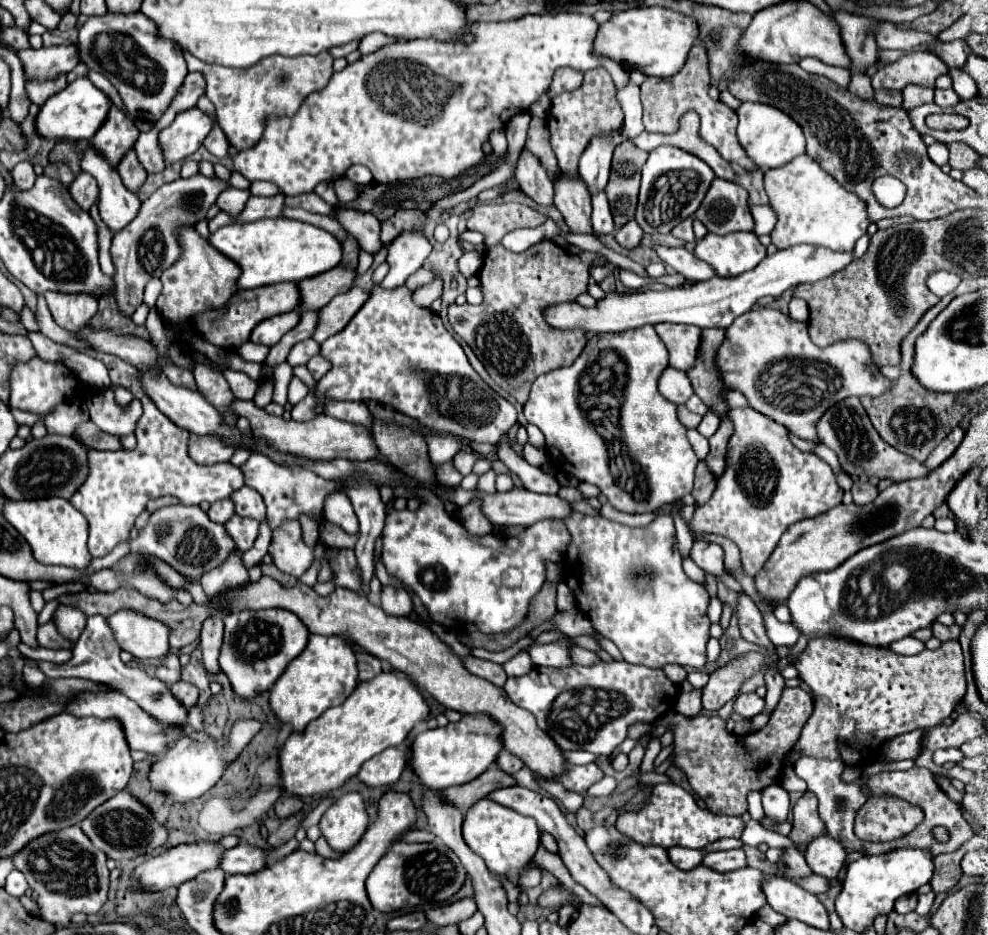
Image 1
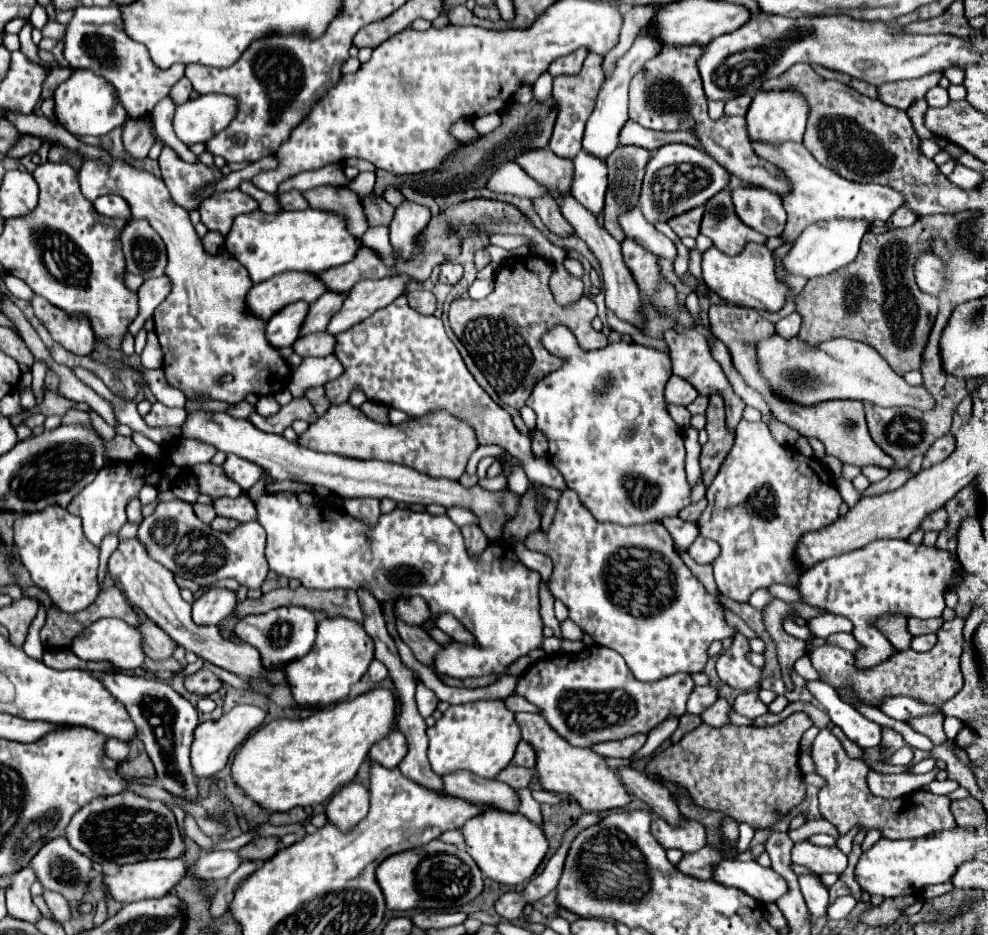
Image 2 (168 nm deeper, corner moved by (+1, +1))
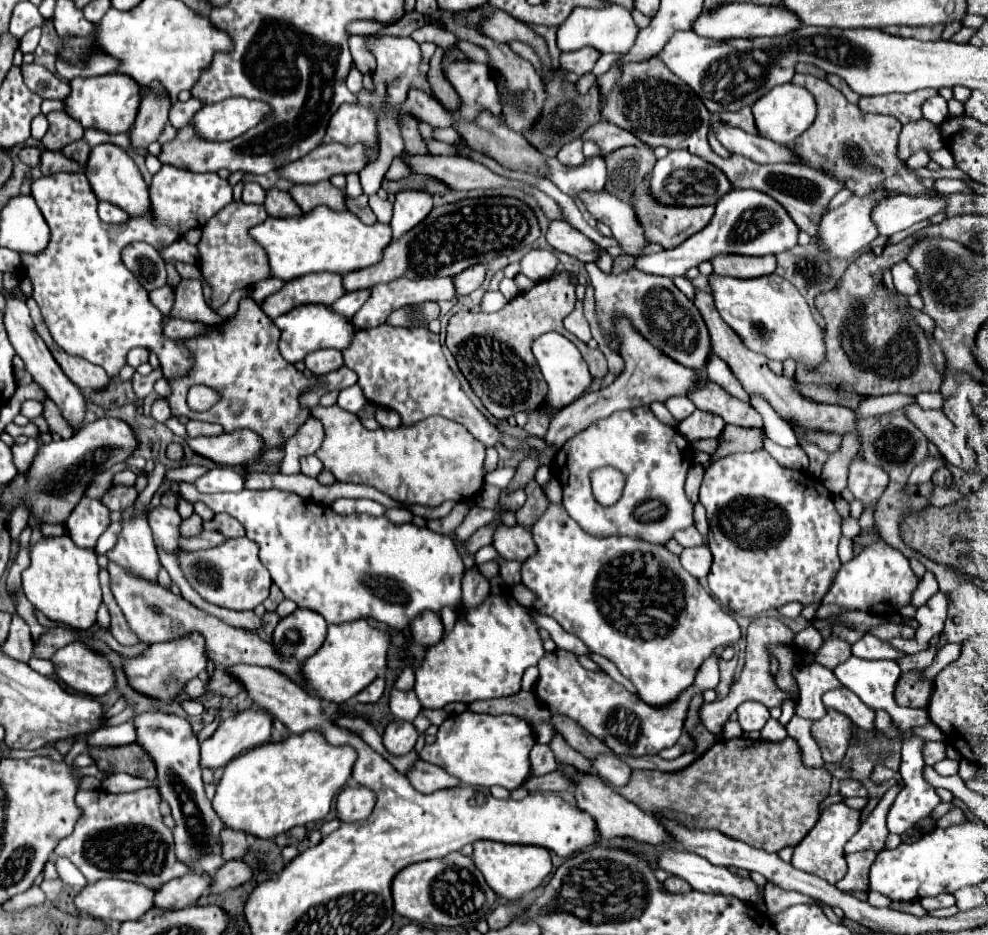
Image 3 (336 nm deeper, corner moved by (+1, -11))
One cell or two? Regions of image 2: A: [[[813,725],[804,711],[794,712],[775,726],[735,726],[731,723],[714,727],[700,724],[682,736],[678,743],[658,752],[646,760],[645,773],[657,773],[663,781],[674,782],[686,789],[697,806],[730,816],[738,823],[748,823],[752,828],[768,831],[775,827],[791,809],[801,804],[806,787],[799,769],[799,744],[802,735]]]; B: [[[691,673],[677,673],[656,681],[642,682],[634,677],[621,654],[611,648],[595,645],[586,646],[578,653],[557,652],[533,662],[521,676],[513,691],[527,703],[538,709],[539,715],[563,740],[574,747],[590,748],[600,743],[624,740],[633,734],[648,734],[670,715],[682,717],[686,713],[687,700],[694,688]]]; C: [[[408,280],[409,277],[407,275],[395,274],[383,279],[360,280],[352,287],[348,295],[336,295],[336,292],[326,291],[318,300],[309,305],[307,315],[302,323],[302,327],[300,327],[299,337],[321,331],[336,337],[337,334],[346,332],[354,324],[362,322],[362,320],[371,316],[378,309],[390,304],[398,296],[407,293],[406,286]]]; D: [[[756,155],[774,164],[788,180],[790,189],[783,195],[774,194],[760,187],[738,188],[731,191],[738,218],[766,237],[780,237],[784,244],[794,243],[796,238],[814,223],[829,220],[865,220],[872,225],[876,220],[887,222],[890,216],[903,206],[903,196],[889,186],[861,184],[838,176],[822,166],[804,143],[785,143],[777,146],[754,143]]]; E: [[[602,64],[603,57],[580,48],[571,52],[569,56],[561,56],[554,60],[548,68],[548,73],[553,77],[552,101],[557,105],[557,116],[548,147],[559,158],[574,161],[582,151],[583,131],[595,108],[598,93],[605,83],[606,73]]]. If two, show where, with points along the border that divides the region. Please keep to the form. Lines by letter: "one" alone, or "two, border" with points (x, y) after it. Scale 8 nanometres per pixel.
A: one
B: one
C: two, border (346, 295), (344, 301), (326, 324), (325, 330)
D: two, border (781, 195), (780, 198), (786, 214), (786, 221), (779, 234), (780, 236)
E: two, border (589, 53), (576, 74), (563, 74), (553, 78)

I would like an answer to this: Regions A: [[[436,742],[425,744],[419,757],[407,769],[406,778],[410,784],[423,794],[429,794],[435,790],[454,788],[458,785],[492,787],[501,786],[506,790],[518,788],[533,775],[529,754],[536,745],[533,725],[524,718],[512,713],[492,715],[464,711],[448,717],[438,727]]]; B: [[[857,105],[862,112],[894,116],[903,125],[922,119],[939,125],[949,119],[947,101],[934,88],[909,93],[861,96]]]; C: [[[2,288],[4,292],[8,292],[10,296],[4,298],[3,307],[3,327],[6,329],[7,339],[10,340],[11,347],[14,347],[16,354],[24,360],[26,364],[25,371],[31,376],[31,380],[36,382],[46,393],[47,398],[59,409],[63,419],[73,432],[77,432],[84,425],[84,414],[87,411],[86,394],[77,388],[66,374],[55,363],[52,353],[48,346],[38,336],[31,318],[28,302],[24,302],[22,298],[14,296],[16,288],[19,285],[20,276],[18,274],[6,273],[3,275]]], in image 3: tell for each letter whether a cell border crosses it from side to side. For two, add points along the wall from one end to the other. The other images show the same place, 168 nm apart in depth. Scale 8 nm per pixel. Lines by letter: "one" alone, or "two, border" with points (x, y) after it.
A: two, border (419, 757), (443, 767), (460, 784)
B: two, border (939, 93), (931, 96), (921, 105), (920, 109), (923, 118)
C: one

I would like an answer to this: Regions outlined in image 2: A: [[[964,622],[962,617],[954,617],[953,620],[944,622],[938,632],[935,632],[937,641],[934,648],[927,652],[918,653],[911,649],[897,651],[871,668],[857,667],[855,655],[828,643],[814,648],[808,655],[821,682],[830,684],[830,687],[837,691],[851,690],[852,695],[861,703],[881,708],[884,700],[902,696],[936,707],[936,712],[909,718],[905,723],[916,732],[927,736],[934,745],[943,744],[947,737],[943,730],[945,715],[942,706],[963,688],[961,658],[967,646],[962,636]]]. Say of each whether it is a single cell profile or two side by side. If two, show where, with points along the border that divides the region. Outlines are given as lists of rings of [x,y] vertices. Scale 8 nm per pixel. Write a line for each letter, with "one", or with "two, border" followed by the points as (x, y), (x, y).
A: one

